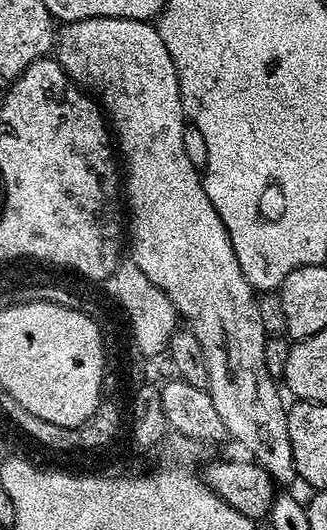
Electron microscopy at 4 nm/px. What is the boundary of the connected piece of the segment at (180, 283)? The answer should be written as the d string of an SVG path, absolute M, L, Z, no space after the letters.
M121 17L69 21L59 30L54 57L77 85L98 98L110 122L126 170L130 260L141 269L150 283L156 284L169 297L177 314L183 320L184 317L188 320L187 328L198 339L198 343L202 343L202 355L206 355L208 372L207 392L225 424L227 436L232 441L236 440L248 452L245 454L271 475L277 486L288 487L291 481L297 480L294 451L290 447L286 404L280 398L281 386L277 378L266 371L266 334L259 318L258 297L246 275L242 275L230 235L218 211L214 211L214 203L210 203L206 195L201 170L196 169L186 155L183 142L186 118L178 87L178 71L174 71L174 59L170 59L170 51L166 51L162 35L155 24Z

